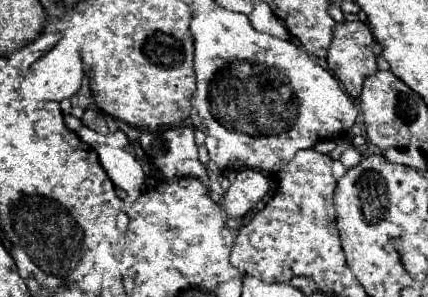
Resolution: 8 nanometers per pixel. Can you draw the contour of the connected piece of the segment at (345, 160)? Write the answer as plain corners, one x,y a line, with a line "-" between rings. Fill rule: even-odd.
349,146
343,154
341,154
341,164
345,166
345,168
353,168
357,162
359,162
359,152
353,148
353,146

